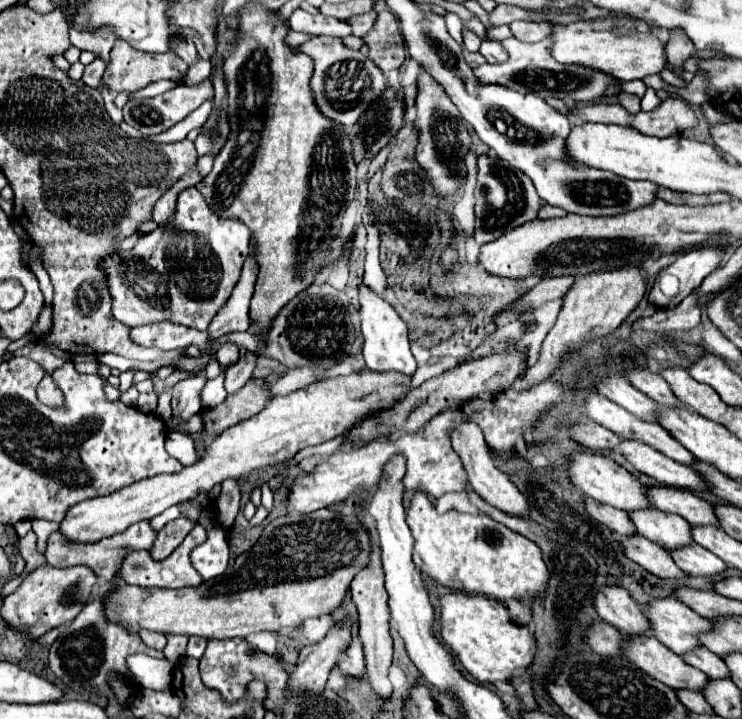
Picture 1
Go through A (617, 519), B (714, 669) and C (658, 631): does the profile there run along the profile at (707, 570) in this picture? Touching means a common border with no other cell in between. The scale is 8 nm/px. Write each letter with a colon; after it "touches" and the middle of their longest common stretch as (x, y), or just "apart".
A: apart
B: apart
C: apart

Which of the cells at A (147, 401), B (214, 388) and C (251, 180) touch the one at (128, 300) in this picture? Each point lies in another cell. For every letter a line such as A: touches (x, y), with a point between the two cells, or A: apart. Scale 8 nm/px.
A: apart
B: apart
C: touches (226, 218)

